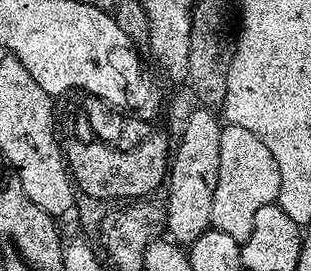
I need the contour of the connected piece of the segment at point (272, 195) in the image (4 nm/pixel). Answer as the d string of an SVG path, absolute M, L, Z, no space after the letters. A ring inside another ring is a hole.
M233 124L222 127L220 136L220 172L216 176L216 196L212 196L210 225L220 232L228 232L232 240L248 240L256 212L260 208L275 205L280 192L280 168L272 160L272 152L264 148L260 136L252 136L248 128Z

